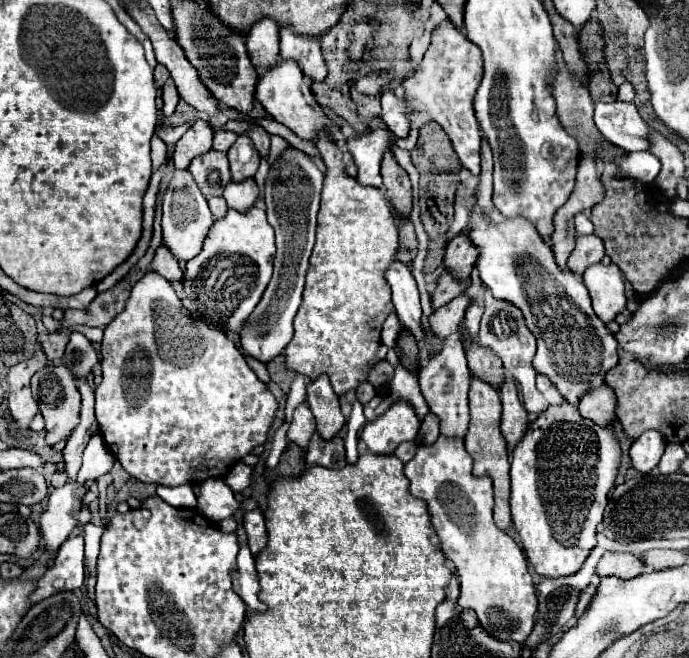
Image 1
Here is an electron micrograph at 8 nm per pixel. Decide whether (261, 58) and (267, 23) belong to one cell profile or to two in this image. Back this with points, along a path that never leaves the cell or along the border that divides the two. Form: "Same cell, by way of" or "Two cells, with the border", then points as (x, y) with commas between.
Same cell, by way of (267, 41)

